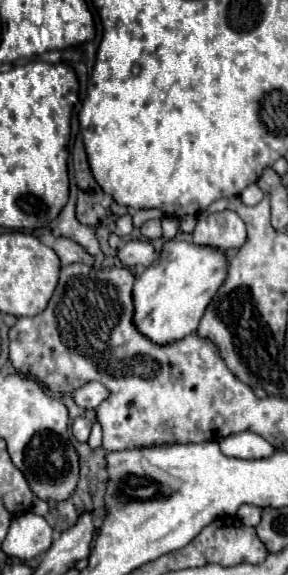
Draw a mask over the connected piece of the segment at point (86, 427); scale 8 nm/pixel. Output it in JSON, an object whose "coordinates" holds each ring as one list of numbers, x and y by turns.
{"coordinates":[[78,417,78,419,72,423,72,433,74,433,74,437,76,437,80,443,86,443,86,441,88,441,90,429,92,429,92,421,86,419,86,417]]}

